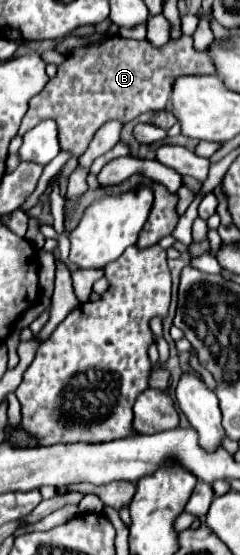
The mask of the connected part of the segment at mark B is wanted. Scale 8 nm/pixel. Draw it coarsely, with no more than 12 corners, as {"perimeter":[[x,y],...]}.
{"perimeter":[[106,36],[58,66],[20,134],[54,118],[86,152],[108,120],[162,110],[180,76],[214,74],[192,36],[160,50]]}

